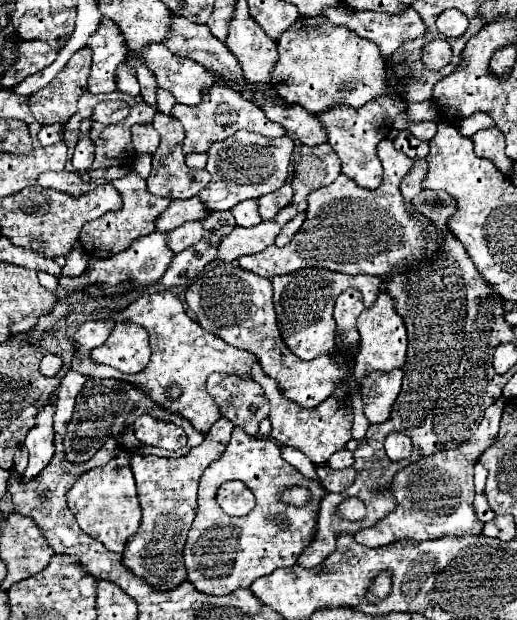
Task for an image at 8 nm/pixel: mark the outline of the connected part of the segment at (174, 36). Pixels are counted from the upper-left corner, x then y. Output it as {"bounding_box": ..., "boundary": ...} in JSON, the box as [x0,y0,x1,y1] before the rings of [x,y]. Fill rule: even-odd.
{"bounding_box":[163,17,245,83],"boundary":[[[171,17],[171,31],[163,39],[163,45],[179,55],[201,63],[215,73],[235,79],[237,83],[245,81],[241,67],[235,61],[235,55],[227,49],[227,45],[211,35],[207,25],[197,25],[187,21],[185,17]]]}

